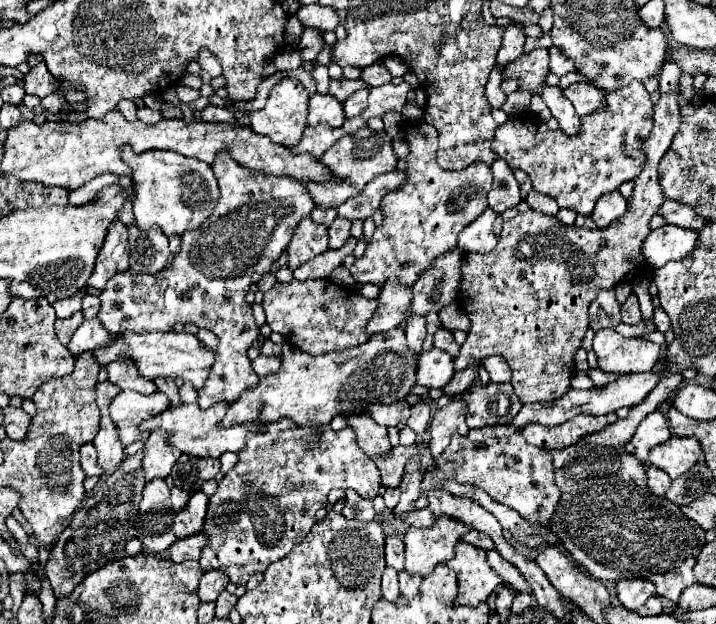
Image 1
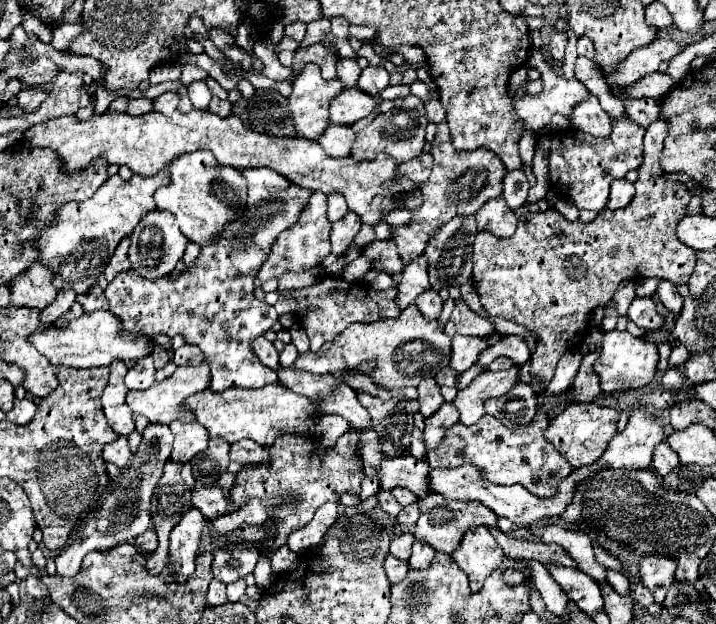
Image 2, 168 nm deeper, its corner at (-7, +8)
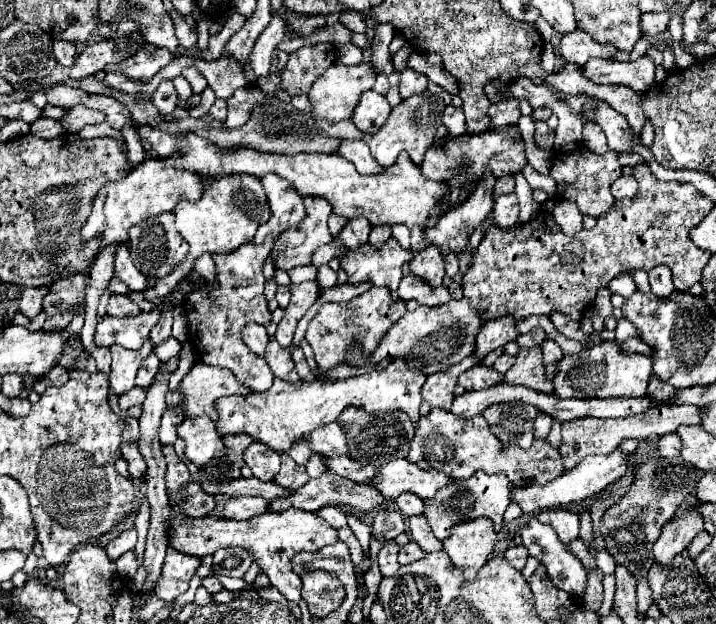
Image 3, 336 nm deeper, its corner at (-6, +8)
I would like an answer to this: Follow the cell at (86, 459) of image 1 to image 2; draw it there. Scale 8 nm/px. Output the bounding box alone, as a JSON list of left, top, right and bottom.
[103,436,131,468]

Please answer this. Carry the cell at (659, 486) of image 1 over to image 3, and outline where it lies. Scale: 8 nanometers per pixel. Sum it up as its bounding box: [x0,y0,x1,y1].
[658,432,680,458]

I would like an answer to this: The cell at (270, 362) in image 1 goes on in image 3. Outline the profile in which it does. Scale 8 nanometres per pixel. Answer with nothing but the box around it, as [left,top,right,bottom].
[242,324,270,356]

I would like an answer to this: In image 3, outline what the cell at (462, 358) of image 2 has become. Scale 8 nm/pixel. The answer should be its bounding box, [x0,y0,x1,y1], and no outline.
[472,316,518,358]

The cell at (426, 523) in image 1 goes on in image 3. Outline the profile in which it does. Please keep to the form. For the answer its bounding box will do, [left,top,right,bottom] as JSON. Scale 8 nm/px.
[270,472,384,512]

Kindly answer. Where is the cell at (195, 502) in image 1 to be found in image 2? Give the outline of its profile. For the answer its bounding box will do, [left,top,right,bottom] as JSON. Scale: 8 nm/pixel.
[169,508,209,584]

